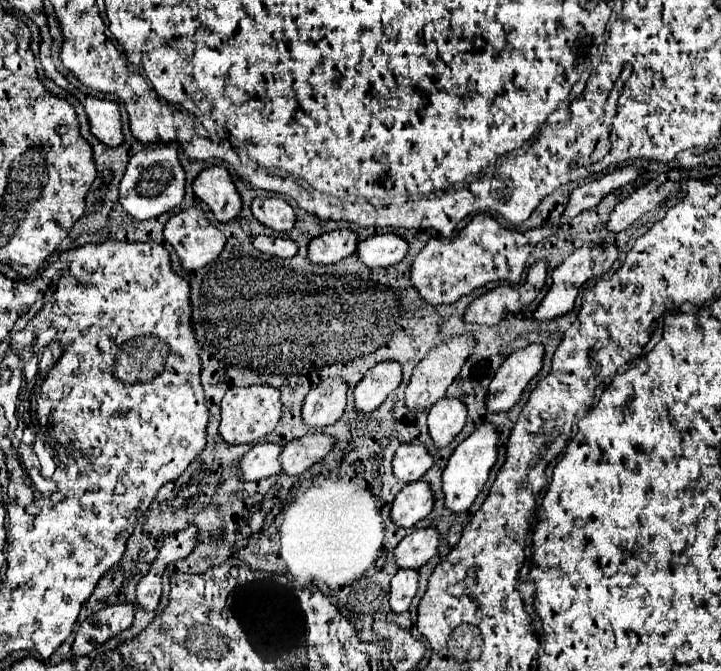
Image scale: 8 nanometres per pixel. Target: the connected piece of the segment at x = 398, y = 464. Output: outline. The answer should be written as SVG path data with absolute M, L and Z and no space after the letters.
M401 444L393 458L393 474L405 482L419 480L435 464L423 444Z

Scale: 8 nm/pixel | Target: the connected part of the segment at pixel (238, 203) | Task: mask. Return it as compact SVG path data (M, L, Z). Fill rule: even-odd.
M223 166L205 168L195 178L193 190L197 198L201 198L211 208L211 212L219 222L229 222L239 216L243 200L227 168Z

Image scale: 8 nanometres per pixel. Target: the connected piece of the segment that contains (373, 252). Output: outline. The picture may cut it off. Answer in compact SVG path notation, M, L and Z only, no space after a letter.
M377 234L359 242L357 254L367 266L377 268L379 264L399 264L405 258L407 250L409 244L405 238L397 234Z

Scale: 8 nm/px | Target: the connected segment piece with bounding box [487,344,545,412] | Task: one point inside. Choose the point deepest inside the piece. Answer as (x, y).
(523, 365)

